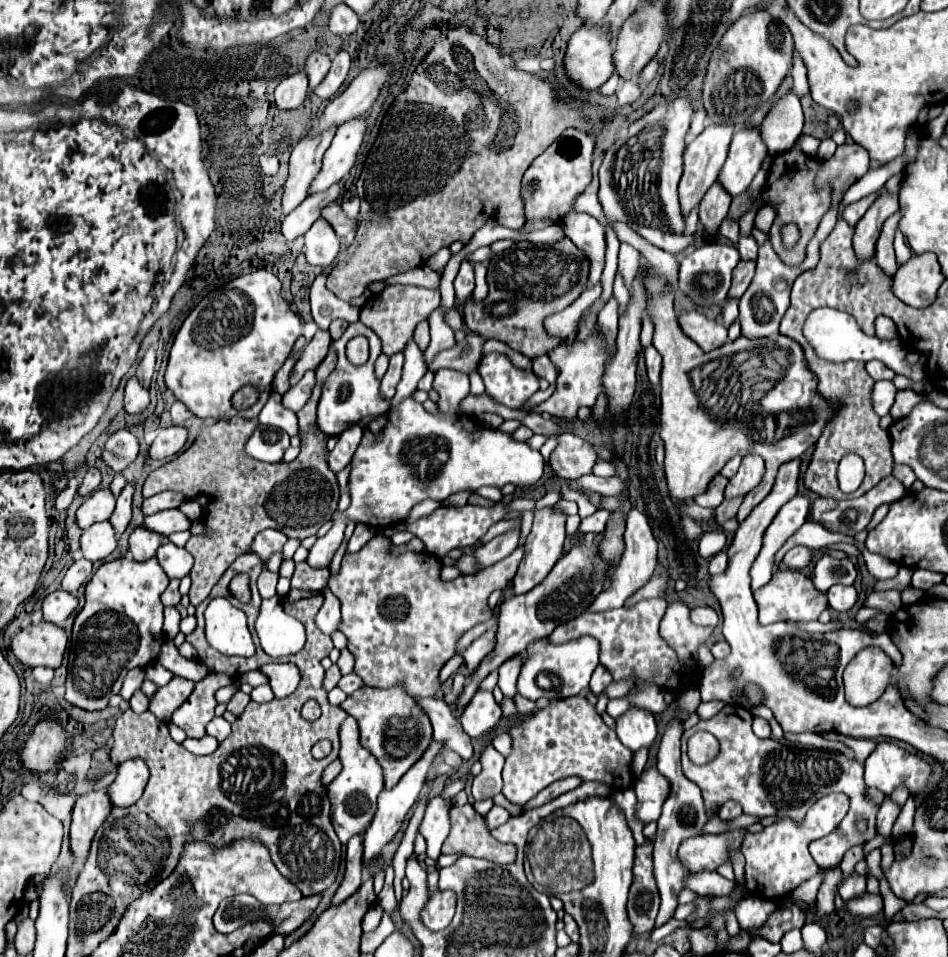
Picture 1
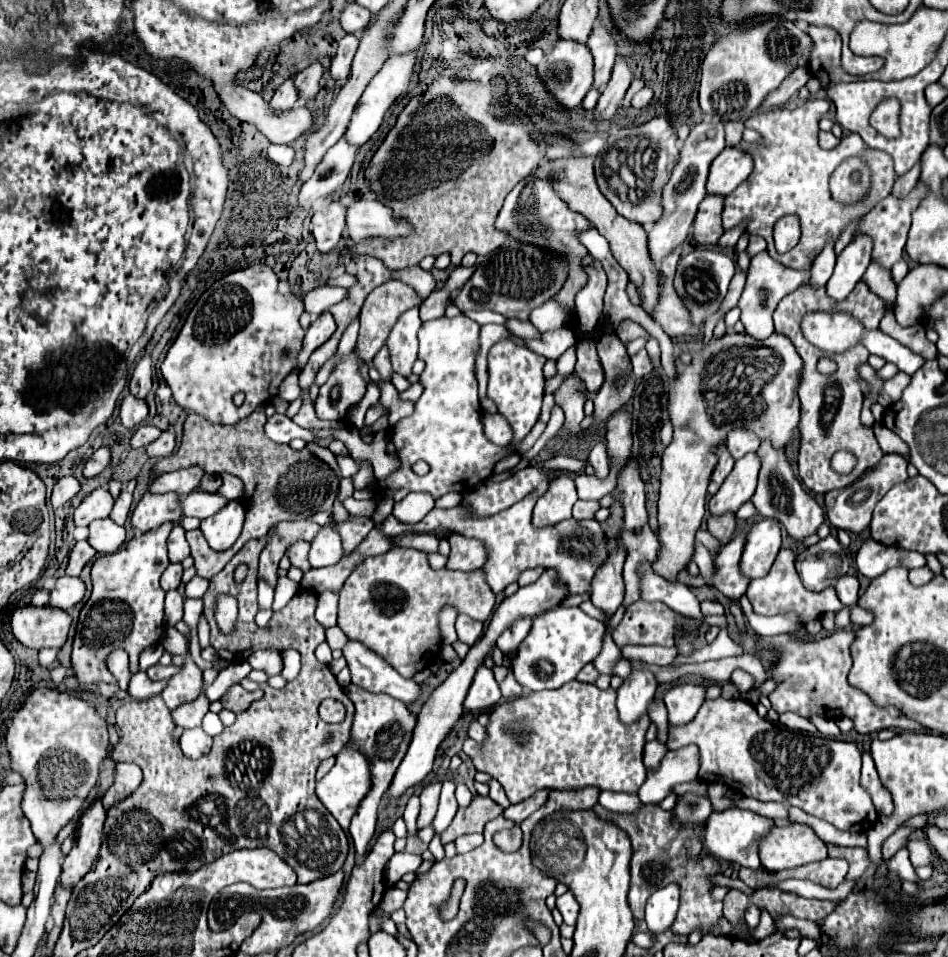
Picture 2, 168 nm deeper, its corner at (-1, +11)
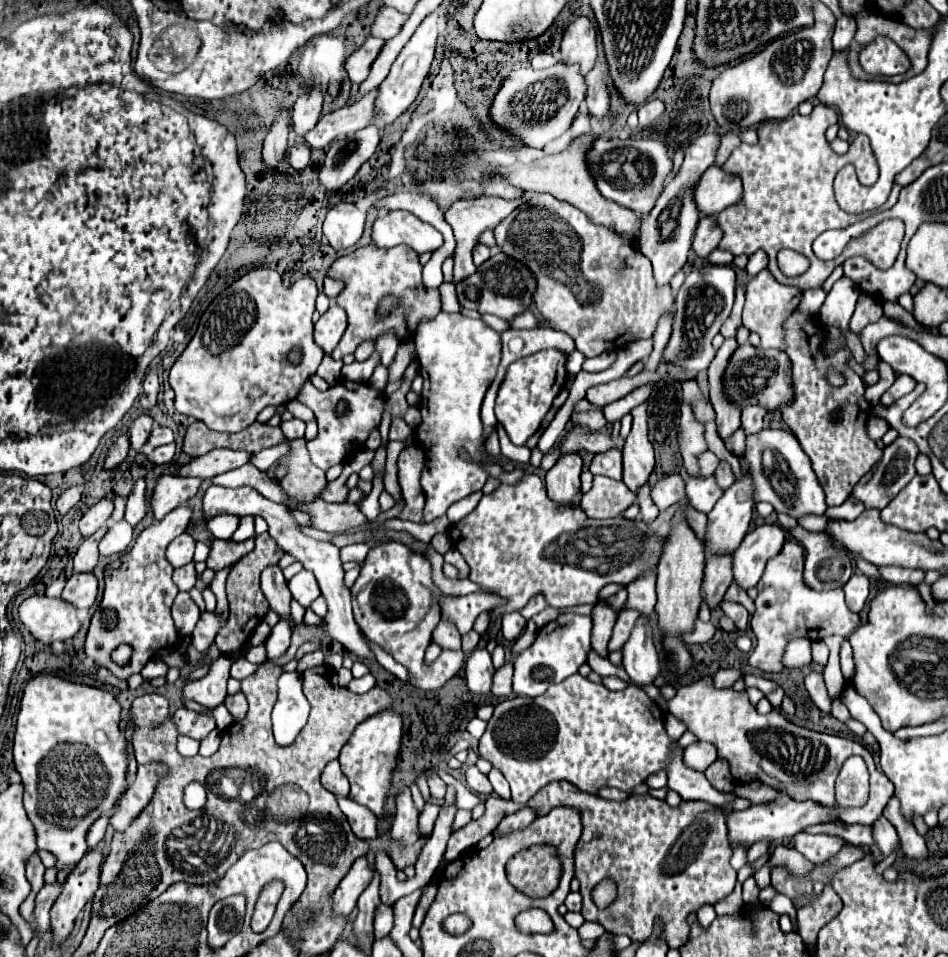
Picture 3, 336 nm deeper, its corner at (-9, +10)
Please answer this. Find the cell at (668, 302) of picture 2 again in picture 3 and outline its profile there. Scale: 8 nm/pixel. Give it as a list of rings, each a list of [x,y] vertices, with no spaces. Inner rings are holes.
[[[528,193],[528,201],[500,221],[494,229],[494,237],[506,255],[526,263],[532,269],[538,277],[538,293],[534,299],[538,311],[552,329],[568,333],[576,341],[576,349],[586,357],[616,351],[616,347],[636,339],[648,339],[654,335],[660,317],[674,315],[670,285],[656,285],[650,261],[638,249],[632,249],[632,243],[624,235],[590,223],[582,211],[550,193]]]

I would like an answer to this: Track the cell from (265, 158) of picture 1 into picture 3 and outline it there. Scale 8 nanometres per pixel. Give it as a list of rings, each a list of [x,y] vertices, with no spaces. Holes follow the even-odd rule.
[[[306,144],[294,145],[288,149],[286,161],[290,163],[290,167],[294,169],[304,169],[310,164],[311,150]]]

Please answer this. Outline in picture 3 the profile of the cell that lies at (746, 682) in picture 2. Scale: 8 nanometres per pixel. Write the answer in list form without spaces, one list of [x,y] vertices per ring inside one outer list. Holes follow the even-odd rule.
[[[788,541],[782,553],[766,565],[766,573],[762,575],[760,583],[756,585],[756,611],[750,619],[750,627],[758,639],[756,649],[750,653],[748,663],[752,669],[760,669],[766,673],[780,671],[782,663],[780,657],[784,647],[790,639],[808,637],[808,639],[822,639],[826,635],[842,635],[848,637],[860,625],[860,615],[850,611],[844,603],[842,587],[832,591],[814,591],[810,589],[804,579],[804,549],[796,541]]]

